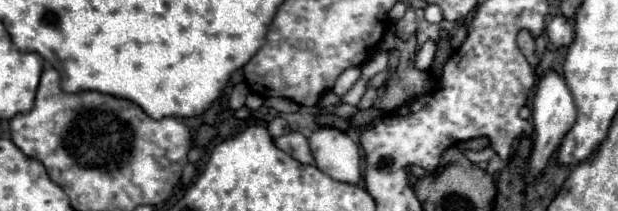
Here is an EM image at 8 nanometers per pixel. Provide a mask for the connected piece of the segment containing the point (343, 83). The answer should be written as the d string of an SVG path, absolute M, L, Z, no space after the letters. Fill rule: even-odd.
M351 66L351 70L345 70L345 72L337 78L337 82L335 82L335 86L333 86L333 92L335 92L337 96L343 96L359 78L361 78L361 68L359 68L359 66Z

